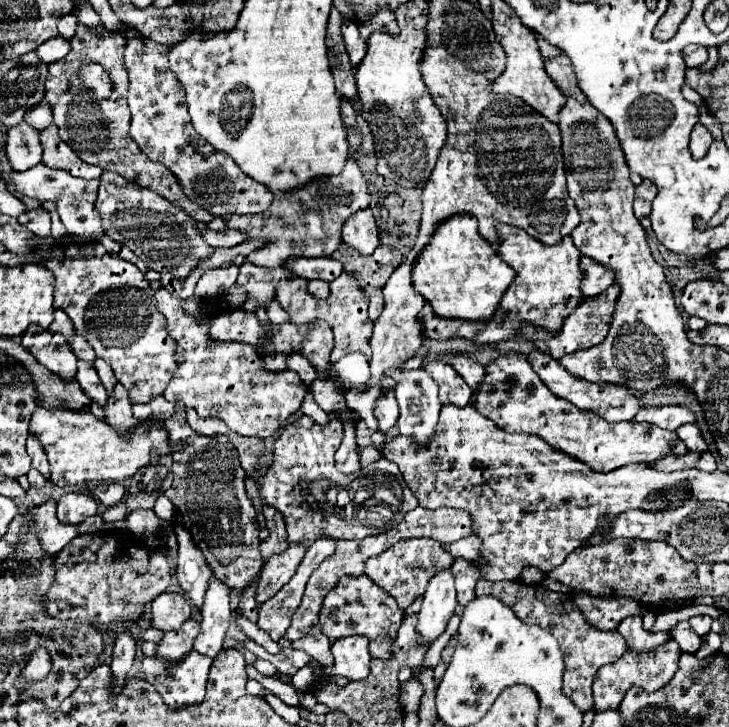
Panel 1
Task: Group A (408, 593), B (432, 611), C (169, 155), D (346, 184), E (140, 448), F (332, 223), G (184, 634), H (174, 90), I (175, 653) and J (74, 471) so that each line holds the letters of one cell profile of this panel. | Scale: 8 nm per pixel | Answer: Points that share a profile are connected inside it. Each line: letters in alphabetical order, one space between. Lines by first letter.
A
B
C H
D F
E J
G I

